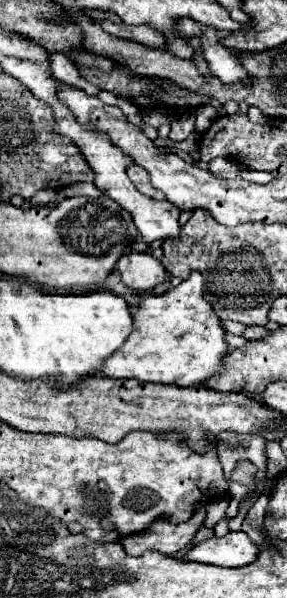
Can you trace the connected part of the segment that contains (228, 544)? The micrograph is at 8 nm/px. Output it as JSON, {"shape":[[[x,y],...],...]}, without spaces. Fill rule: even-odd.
{"shape":[[[229,532],[225,536],[213,536],[199,544],[193,544],[191,550],[183,556],[191,562],[215,564],[215,566],[245,566],[251,564],[259,554],[259,548],[247,538],[245,532]]]}

